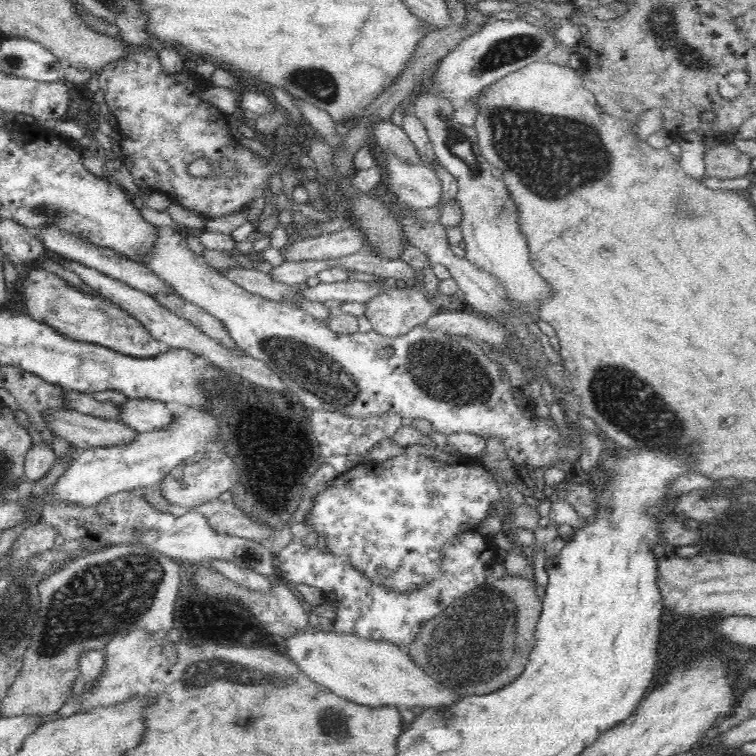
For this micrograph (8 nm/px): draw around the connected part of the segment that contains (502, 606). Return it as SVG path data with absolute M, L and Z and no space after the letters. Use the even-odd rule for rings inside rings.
M502 576L470 590L446 608L446 612L419 627L415 639L408 644L410 658L436 682L459 696L483 695L496 692L514 682L527 665L527 656L535 643L535 628L542 614L542 599L536 595L536 582L517 576Z

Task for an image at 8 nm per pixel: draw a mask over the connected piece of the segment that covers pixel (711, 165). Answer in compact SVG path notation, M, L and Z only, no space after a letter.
M733 142L719 144L705 152L705 177L718 180L746 177L754 173L750 162L752 159Z

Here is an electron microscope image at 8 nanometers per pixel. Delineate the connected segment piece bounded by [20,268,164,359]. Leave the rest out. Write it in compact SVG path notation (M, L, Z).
M30 269L22 283L23 307L28 315L38 321L54 326L60 332L82 342L100 344L116 352L142 359L156 358L164 347L148 330L126 311L101 296L87 294L46 270Z

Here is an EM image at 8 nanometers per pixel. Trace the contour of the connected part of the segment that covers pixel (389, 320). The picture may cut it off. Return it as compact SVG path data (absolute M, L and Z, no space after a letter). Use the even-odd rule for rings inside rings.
M406 285L406 287L399 287L398 289L387 288L384 295L380 294L366 304L364 316L370 319L372 330L381 336L402 336L406 332L410 332L414 325L425 324L426 320L431 318L434 307L429 299L422 287L415 285Z

